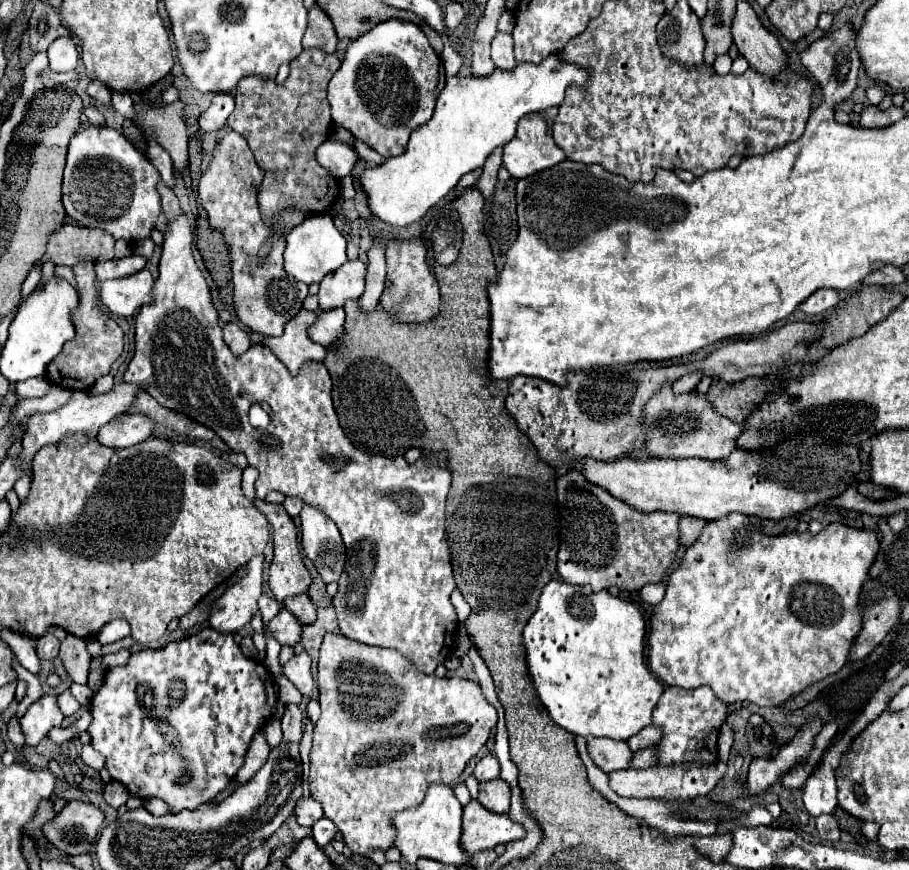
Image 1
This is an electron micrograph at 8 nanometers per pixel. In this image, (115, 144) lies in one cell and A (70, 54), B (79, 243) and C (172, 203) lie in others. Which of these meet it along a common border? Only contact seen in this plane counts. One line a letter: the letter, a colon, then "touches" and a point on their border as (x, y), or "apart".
A: apart
B: touches (92, 227)
C: touches (159, 194)

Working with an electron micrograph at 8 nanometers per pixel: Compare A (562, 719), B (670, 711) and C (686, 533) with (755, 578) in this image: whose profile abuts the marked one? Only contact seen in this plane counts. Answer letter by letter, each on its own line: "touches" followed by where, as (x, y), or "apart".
A: touches (648, 666)
B: touches (700, 686)
C: touches (698, 536)

